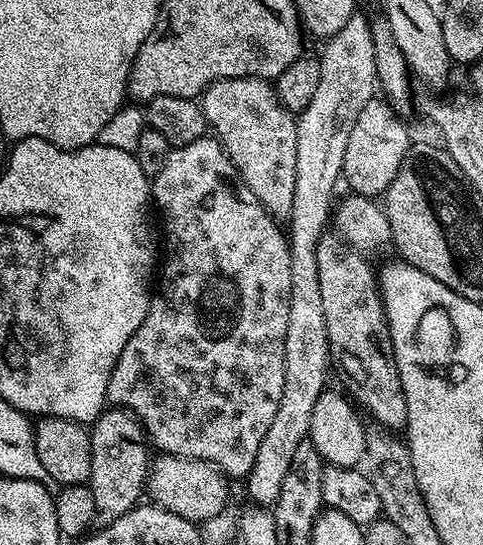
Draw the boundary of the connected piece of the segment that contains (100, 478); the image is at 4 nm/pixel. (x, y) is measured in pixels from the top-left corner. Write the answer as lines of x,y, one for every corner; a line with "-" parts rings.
105,408
90,425
90,475
86,482
94,495
93,526
105,529
141,504
148,484
150,442
140,424
127,409

